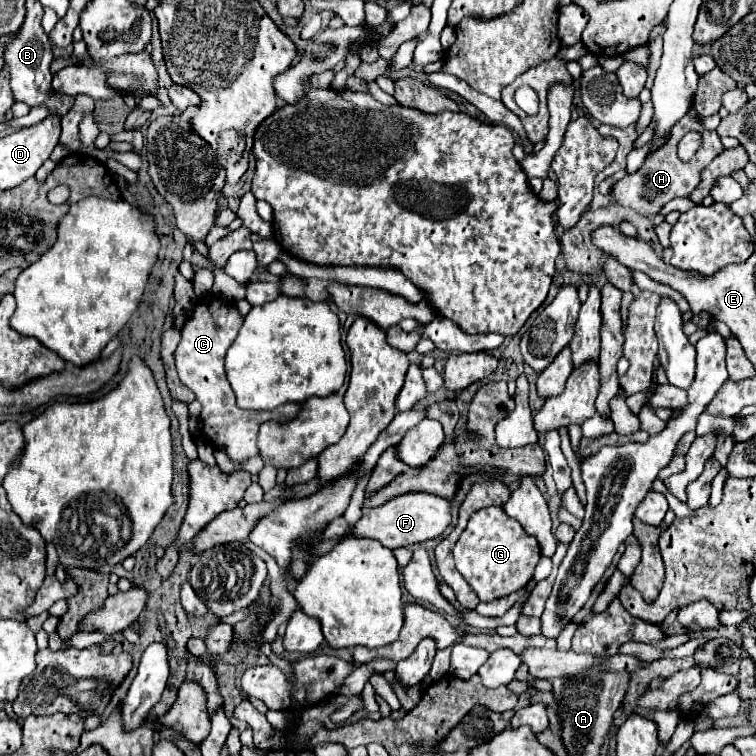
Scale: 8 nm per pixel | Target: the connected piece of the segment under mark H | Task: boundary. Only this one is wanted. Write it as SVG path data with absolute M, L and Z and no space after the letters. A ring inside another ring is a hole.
M683 116L683 120L679 120L679 122L673 126L671 138L669 138L669 142L667 142L663 148L651 152L635 174L627 174L625 178L621 178L619 182L613 184L611 194L609 194L609 196L611 196L611 202L615 202L615 204L619 204L619 206L629 206L629 208L633 208L637 214L647 216L647 218L649 218L649 216L655 216L655 214L659 214L659 210L661 210L669 200L689 196L689 194L697 188L697 184L699 184L699 174L701 174L701 170L703 170L721 150L723 150L723 146L721 146L721 140L719 140L719 136L717 136L715 130L705 130L705 128L703 128L699 122L695 122L691 116ZM691 130L695 130L695 132L701 134L703 144L699 146L699 150L695 152L695 156L693 156L689 162L681 162L679 156L677 156L677 144L679 144L679 140L681 140L687 132L691 132Z

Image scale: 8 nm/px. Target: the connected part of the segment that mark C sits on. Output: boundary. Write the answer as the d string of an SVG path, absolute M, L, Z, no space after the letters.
M217 296L201 300L193 310L191 320L187 320L187 324L183 326L181 330L183 338L175 352L177 374L181 382L195 394L195 398L203 406L201 410L203 432L215 446L221 446L233 460L247 460L259 454L259 450L255 450L255 436L259 432L259 424L267 420L285 422L291 420L291 416L297 416L299 412L298 403L288 403L271 412L247 412L235 404L235 394L227 384L223 362L225 362L225 352L233 344L241 324L243 324L243 316L237 312L233 304L227 304Z

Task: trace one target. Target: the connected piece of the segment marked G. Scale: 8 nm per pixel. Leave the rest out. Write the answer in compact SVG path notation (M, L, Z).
M491 506L475 512L467 528L453 548L457 572L467 580L481 602L491 602L509 596L527 586L541 558L539 544L529 536L517 520L507 518L501 506Z

